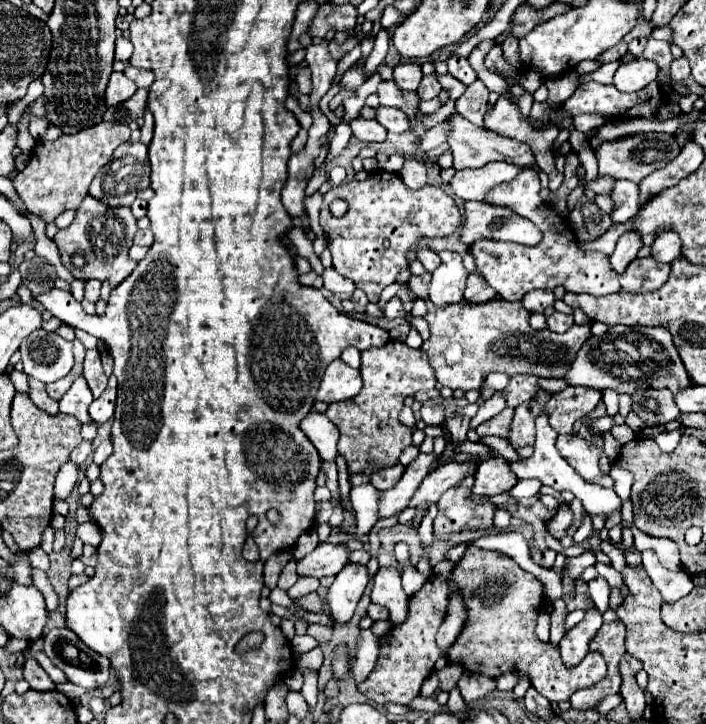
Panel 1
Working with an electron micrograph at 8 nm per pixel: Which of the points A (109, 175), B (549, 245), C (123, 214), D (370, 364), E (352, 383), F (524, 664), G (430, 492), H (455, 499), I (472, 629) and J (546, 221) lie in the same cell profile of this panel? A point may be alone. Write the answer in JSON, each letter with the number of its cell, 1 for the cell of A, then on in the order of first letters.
{"A":1,"B":2,"C":3,"D":4,"E":5,"F":6,"G":7,"H":8,"I":6,"J":2}

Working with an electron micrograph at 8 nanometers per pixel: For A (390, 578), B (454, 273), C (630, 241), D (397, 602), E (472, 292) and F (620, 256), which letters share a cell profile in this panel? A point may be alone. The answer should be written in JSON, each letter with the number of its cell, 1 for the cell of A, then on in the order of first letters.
{"A":1,"B":2,"C":3,"D":1,"E":4,"F":3}

